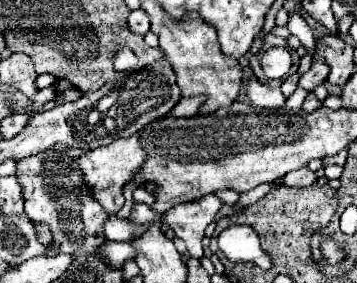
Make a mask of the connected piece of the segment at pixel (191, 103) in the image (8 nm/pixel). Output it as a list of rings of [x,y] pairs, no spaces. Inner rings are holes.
[[[188,97],[188,99],[180,99],[180,103],[174,107],[174,111],[170,115],[176,117],[194,117],[200,109],[200,105],[204,103],[204,97]]]

